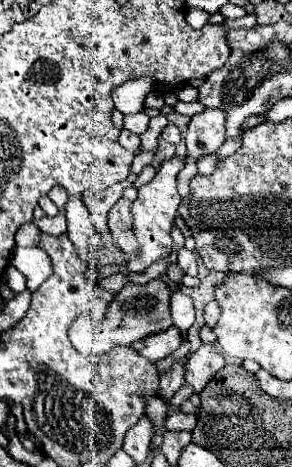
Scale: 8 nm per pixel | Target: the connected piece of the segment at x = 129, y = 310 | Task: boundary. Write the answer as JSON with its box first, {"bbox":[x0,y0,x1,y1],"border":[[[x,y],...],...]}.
{"bbox":[68,279,172,355],"border":[[[152,279],[146,285],[126,283],[120,293],[110,301],[104,319],[86,323],[86,313],[78,315],[68,329],[68,339],[72,347],[82,355],[104,355],[116,345],[130,345],[140,341],[142,335],[150,335],[154,331],[162,331],[172,325],[170,319],[170,289],[162,279]]]}

